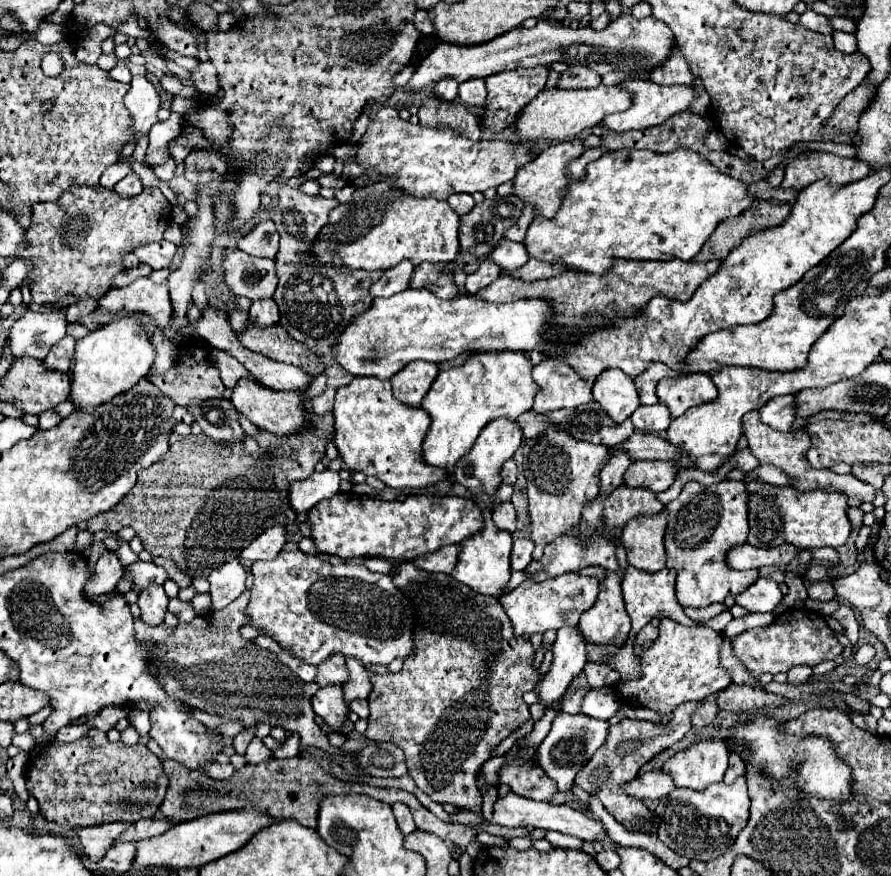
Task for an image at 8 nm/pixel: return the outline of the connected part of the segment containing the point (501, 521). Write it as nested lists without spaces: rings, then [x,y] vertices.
[[[499,502],[493,508],[493,522],[507,532],[515,530],[515,508],[511,502]]]

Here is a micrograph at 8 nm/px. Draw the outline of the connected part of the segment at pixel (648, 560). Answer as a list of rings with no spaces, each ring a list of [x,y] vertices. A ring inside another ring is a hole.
[[[665,510],[657,516],[637,516],[625,528],[621,542],[627,550],[631,566],[643,572],[657,572],[665,568],[663,534],[667,528]]]

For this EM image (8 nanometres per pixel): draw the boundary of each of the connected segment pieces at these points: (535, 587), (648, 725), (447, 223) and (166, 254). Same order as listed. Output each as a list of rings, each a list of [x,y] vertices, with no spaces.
[[[567,572],[563,576],[549,578],[543,582],[525,580],[513,592],[503,594],[499,602],[505,608],[505,614],[509,616],[517,636],[521,634],[531,636],[531,634],[545,634],[547,630],[559,630],[563,626],[577,626],[579,616],[595,604],[597,592],[599,592],[597,578],[585,578],[579,576],[577,572]]]
[[[701,702],[681,704],[675,710],[673,722],[667,728],[659,728],[653,722],[643,722],[643,720],[621,720],[619,724],[611,726],[609,740],[605,740],[605,744],[593,754],[593,760],[589,760],[589,764],[585,764],[585,768],[581,768],[577,772],[575,784],[581,786],[583,790],[587,790],[589,794],[595,794],[603,802],[603,806],[615,816],[615,820],[621,822],[625,828],[631,828],[631,824],[635,824],[635,818],[639,818],[639,826],[649,830],[651,834],[655,834],[657,826],[653,826],[653,822],[645,820],[645,816],[649,816],[649,808],[643,802],[623,794],[621,786],[625,782],[629,782],[631,778],[635,778],[639,768],[643,764],[647,764],[653,756],[671,748],[675,742],[679,742],[691,730],[691,716],[699,704]]]
[[[377,182],[367,188],[355,190],[353,200],[347,204],[339,204],[329,214],[329,222],[325,228],[321,228],[317,240],[313,242],[311,252],[315,254],[319,264],[333,264],[341,270],[387,270],[399,264],[401,260],[409,260],[415,266],[421,262],[431,264],[447,264],[451,262],[459,252],[459,214],[451,210],[451,206],[445,200],[433,200],[433,198],[413,198],[407,194],[395,196],[389,188],[389,182]]]
[[[161,240],[155,244],[147,244],[147,246],[139,246],[135,248],[135,256],[143,262],[143,264],[151,264],[153,270],[161,270],[161,268],[173,268],[173,256],[175,256],[175,244]]]

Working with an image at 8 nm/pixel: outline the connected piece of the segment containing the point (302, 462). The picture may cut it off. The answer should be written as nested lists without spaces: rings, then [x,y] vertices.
[[[305,396],[303,406],[309,420],[309,430],[301,430],[295,436],[273,436],[259,428],[255,436],[245,436],[241,442],[215,442],[209,436],[169,436],[169,452],[141,472],[133,490],[109,512],[93,516],[87,522],[87,530],[99,532],[117,532],[119,528],[131,526],[143,542],[143,548],[153,556],[163,556],[175,562],[175,566],[187,576],[207,578],[213,568],[219,568],[223,562],[229,562],[241,554],[245,546],[253,542],[265,528],[273,524],[291,524],[295,522],[295,512],[289,506],[287,488],[295,480],[305,480],[313,474],[317,462],[325,456],[327,438],[333,436],[333,414],[317,416],[311,408],[311,400]]]

